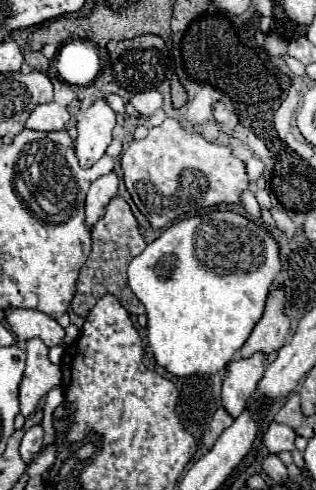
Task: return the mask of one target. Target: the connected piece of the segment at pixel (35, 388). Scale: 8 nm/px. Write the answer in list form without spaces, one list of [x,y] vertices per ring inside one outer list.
[[[31,339],[27,347],[27,367],[19,385],[19,407],[27,419],[37,411],[39,401],[55,385],[61,385],[61,369],[47,359],[47,347],[41,339]]]

